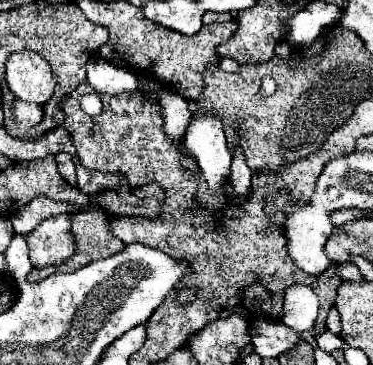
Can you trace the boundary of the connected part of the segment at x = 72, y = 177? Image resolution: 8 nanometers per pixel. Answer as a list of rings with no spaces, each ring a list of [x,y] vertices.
[[[56,154],[56,164],[58,164],[58,172],[62,174],[62,178],[70,184],[70,186],[78,186],[76,184],[76,164],[74,158],[70,154]]]

